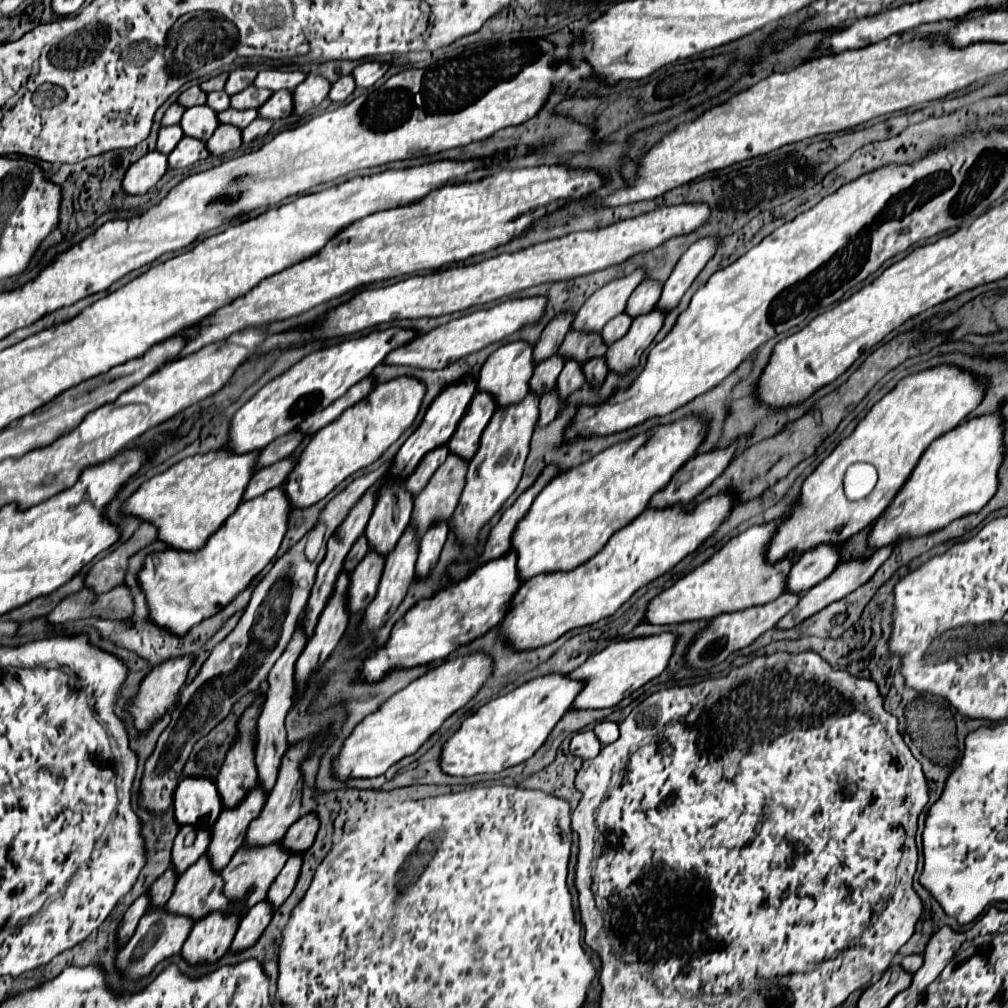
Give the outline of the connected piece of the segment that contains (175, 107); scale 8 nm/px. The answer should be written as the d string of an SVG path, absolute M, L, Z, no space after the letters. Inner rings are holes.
M171 104L171 106L167 108L163 120L161 120L161 126L173 126L173 124L179 124L183 112L185 112L183 106L179 106L179 104Z

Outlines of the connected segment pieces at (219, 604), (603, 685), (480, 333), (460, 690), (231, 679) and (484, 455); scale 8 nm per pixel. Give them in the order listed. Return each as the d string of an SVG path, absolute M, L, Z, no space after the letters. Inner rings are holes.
M267 490L261 498L243 502L203 548L195 552L167 548L147 554L139 582L149 602L149 618L175 634L187 634L195 624L217 614L275 558L289 526L289 514L291 502L285 490Z
M663 632L657 636L643 636L643 638L629 638L629 640L617 640L609 644L599 654L593 654L581 664L577 670L573 670L573 678L585 680L583 692L577 696L573 708L611 708L619 704L623 698L627 698L631 692L647 684L649 680L657 678L667 666L675 652L677 634Z
M541 296L505 300L505 302L501 302L501 304L493 306L493 308L477 310L473 314L467 314L467 316L457 318L457 320L451 320L451 322L443 324L443 326L437 326L431 332L425 332L425 334L413 338L405 346L393 350L393 354L389 354L385 358L385 364L441 370L441 368L453 364L455 360L467 356L467 354L479 352L479 350L487 348L489 344L499 342L499 340L511 336L511 334L515 334L517 330L521 330L527 324L537 324L543 316L545 316L545 298L541 298Z
M473 652L445 660L441 666L413 680L409 686L405 686L405 690L393 694L377 712L369 714L359 726L355 726L335 760L335 774L341 780L347 776L373 778L385 774L391 764L415 754L451 714L463 708L485 686L491 674L493 658L489 658L485 652Z
M307 538L299 540L287 554L283 554L273 564L273 568L253 590L251 602L245 608L235 630L213 648L195 680L181 690L179 702L171 714L173 718L159 736L153 754L145 762L145 774L141 780L141 806L163 814L171 806L173 790L179 784L181 770L195 742L201 736L207 736L221 720L225 720L225 716L231 712L233 704L239 698L259 690L267 682L271 668L281 658L295 634L297 622L303 616L311 588L315 584L317 566L325 558L325 546L321 546L319 554L309 560L305 556L305 542ZM277 626L283 626L283 634Z
M527 394L527 398L521 400L519 404L505 406L505 410L497 410L489 426L483 430L479 450L473 456L473 462L469 462L467 484L453 512L453 520L449 520L449 528L457 544L475 546L483 524L487 524L499 512L505 500L515 492L523 474L527 452L529 452L529 438L535 430L535 422L539 414L537 406L539 406L539 398L533 394Z

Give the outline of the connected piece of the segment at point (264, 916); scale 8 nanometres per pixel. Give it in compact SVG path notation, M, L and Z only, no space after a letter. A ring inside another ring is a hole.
M261 900L257 902L257 906L251 906L245 914L245 918L239 924L239 930L235 934L235 940L231 944L231 950L243 950L255 944L255 940L259 938L259 934L265 930L265 926L269 924L271 916L273 916L273 904L269 904L269 900Z

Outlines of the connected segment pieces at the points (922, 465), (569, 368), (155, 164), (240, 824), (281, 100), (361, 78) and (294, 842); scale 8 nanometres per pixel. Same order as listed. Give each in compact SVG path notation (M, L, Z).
M1001 408L955 426L925 450L901 494L897 494L889 504L889 510L885 510L885 514L875 522L873 532L869 534L869 546L881 548L903 538L923 536L945 528L965 514L979 512L999 488L999 464L1003 464L1003 460L1005 422L1001 418Z
M573 360L565 362L565 366L563 366L561 374L559 374L559 380L557 380L557 394L559 394L559 398L565 402L583 384L585 384L585 378L583 378L581 366L577 362L573 362Z
M153 150L129 166L123 178L123 190L129 196L147 194L167 172L167 156Z
M257 784L237 806L233 806L233 810L221 810L217 822L213 824L213 838L207 850L215 870L225 868L231 856L243 846L249 822L261 814L265 802L267 792Z
M287 90L275 92L257 112L259 112L259 116L265 118L265 120L287 118L287 114L293 112L293 98L291 98L291 92L287 92Z
M363 62L359 64L355 70L353 70L353 78L355 78L355 84L357 88L371 88L385 72L389 70L389 64L387 62Z
M309 812L305 816L301 816L285 834L283 838L283 846L289 848L291 852L305 852L313 840L315 840L315 834L319 830L319 816L315 812Z

